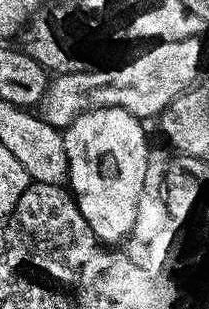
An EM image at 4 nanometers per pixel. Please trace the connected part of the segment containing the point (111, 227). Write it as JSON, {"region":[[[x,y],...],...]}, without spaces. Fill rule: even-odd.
{"region":[[[96,108],[92,112],[83,112],[70,127],[63,129],[66,156],[68,158],[67,183],[74,193],[76,204],[80,207],[82,218],[94,230],[94,234],[105,246],[116,246],[127,241],[132,227],[138,218],[138,206],[146,182],[146,166],[150,143],[144,133],[145,125],[134,114],[121,108]]]}

